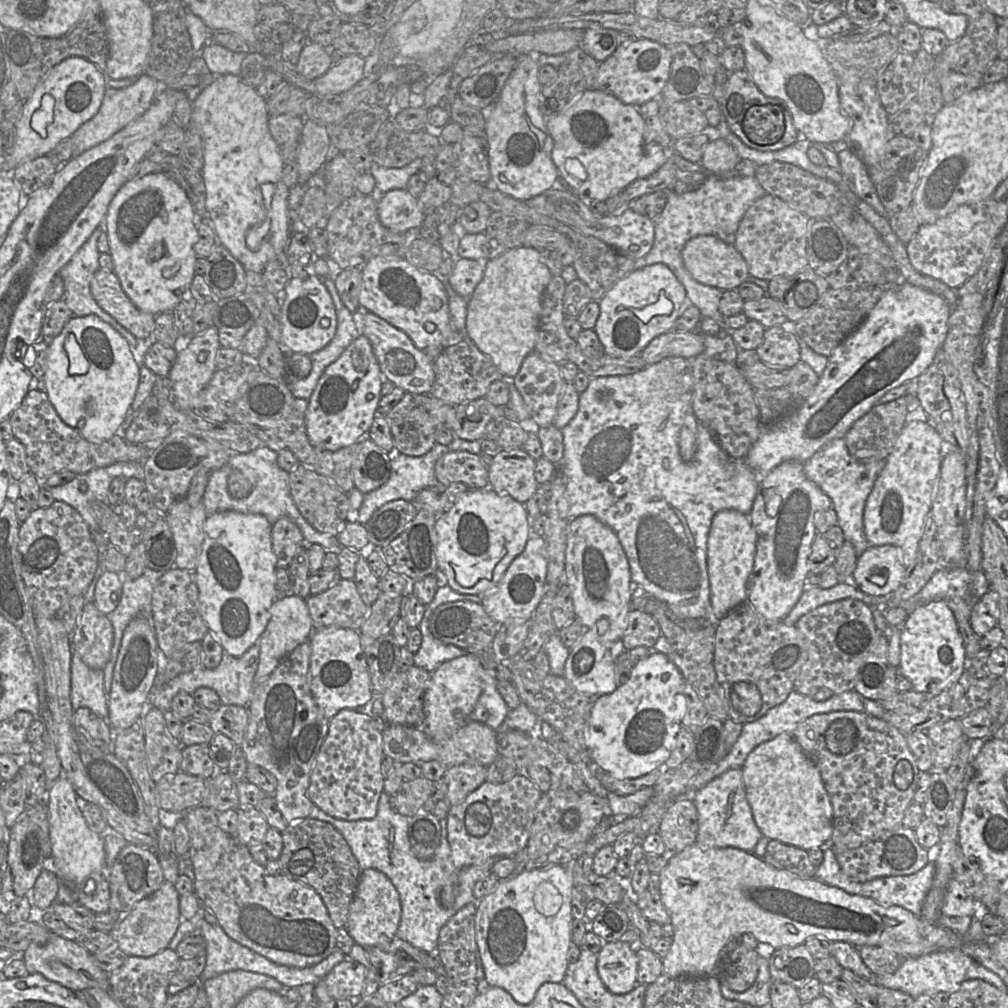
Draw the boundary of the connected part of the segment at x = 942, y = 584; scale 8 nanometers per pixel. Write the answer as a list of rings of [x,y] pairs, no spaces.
[[[966,567],[960,568],[942,568],[937,570],[927,584],[919,593],[911,599],[904,602],[901,606],[908,612],[912,613],[915,609],[931,601],[943,600],[954,613],[959,631],[964,641],[964,647],[968,659],[980,657],[979,636],[973,631],[970,623],[972,611],[972,600],[980,598],[990,590],[990,584],[982,570],[970,572]]]

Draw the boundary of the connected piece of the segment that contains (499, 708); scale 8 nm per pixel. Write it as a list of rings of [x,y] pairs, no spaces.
[[[485,671],[482,674],[482,693],[467,721],[485,723],[497,732],[509,711],[509,707],[497,690],[496,678]]]

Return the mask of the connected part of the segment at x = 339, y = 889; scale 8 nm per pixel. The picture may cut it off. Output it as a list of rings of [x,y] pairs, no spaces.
[[[307,817],[288,824],[282,839],[279,858],[282,874],[313,888],[322,898],[336,929],[346,927],[362,870],[342,834],[328,822]]]

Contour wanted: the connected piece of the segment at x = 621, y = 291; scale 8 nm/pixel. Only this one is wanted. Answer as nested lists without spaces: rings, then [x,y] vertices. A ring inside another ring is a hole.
[[[646,265],[630,272],[602,296],[594,330],[605,354],[618,358],[640,356],[652,339],[673,330],[686,303],[689,302],[685,288],[668,266]]]

